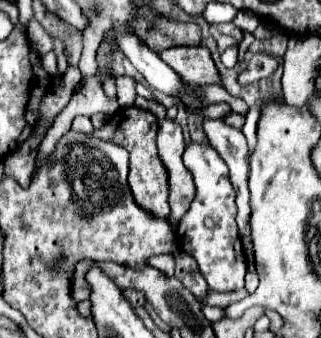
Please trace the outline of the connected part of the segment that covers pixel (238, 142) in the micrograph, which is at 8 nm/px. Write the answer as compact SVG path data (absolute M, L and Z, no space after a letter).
M204 120L204 132L210 140L210 146L228 164L230 182L236 190L238 228L240 228L240 234L244 238L244 228L246 228L248 216L250 216L245 181L248 180L249 174L249 165L246 165L246 138L244 138L242 130L230 128L222 120Z

